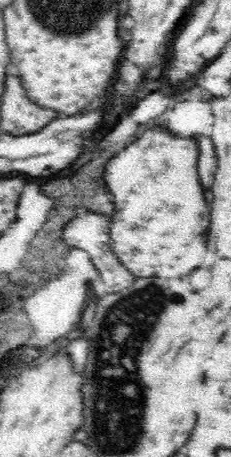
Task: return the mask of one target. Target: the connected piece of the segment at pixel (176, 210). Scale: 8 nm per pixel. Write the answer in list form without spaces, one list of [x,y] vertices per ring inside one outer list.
[[[150,125],[130,146],[106,162],[104,176],[116,202],[116,212],[110,220],[112,250],[134,276],[176,276],[200,266],[198,256],[202,258],[206,244],[206,190],[198,176],[198,154],[194,137],[177,137],[165,127]]]

